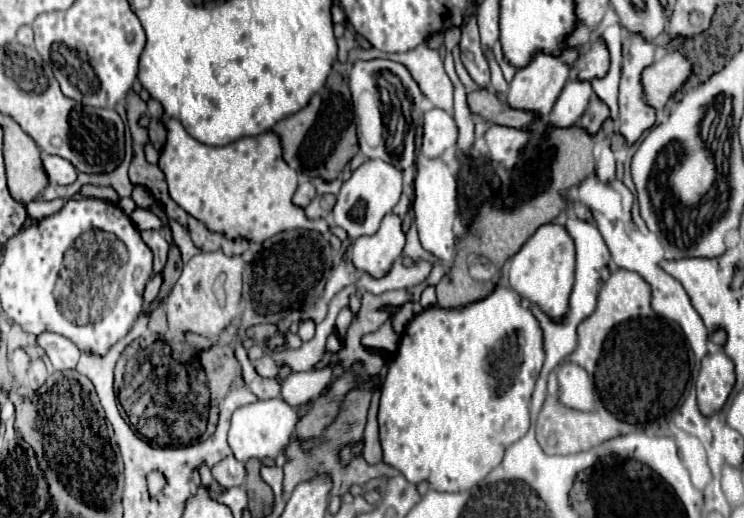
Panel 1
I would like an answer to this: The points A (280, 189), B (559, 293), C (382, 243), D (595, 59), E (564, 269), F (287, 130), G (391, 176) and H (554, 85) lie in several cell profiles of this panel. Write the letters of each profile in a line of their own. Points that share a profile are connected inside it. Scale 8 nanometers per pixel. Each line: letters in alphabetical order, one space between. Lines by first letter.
A
B E
C
D
F
G
H

